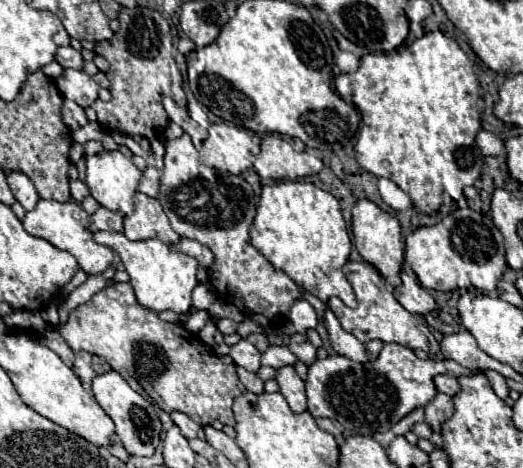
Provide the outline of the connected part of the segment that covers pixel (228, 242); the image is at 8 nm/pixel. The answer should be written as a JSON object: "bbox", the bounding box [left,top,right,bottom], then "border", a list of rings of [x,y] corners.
{"bbox":[158,134,302,322],"border":[[[184,134],[166,144],[158,200],[176,234],[192,238],[212,250],[214,262],[208,268],[208,280],[218,300],[236,306],[242,314],[262,314],[270,318],[270,322],[288,316],[292,304],[302,298],[302,292],[296,282],[274,270],[270,262],[252,248],[250,226],[256,212],[256,198],[252,186],[242,176],[204,166],[190,136]]]}

